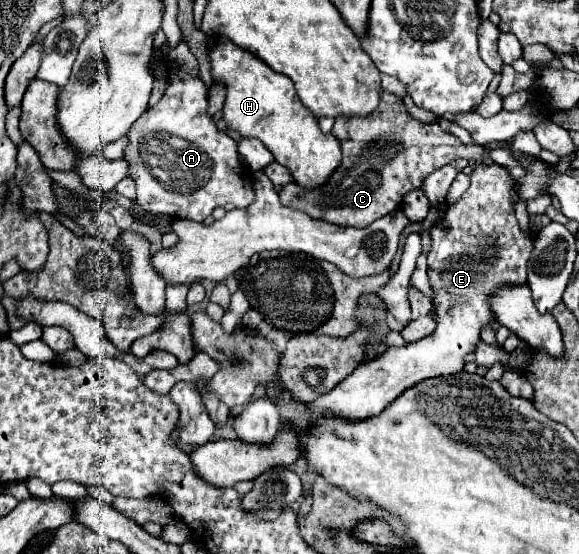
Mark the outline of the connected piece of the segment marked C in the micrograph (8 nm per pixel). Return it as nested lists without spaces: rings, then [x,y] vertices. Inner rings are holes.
[[[382,91],[380,105],[374,115],[352,119],[336,117],[332,135],[342,145],[342,163],[328,177],[328,181],[316,189],[306,189],[298,183],[290,183],[282,187],[278,195],[282,205],[342,227],[366,227],[372,221],[392,213],[400,207],[406,193],[422,185],[424,175],[430,175],[432,171],[456,159],[478,163],[484,157],[492,155],[496,163],[510,170],[516,181],[524,173],[520,162],[509,149],[496,148],[488,153],[480,145],[464,145],[454,135],[442,131],[438,123],[420,123],[410,117],[402,99],[388,91]]]

